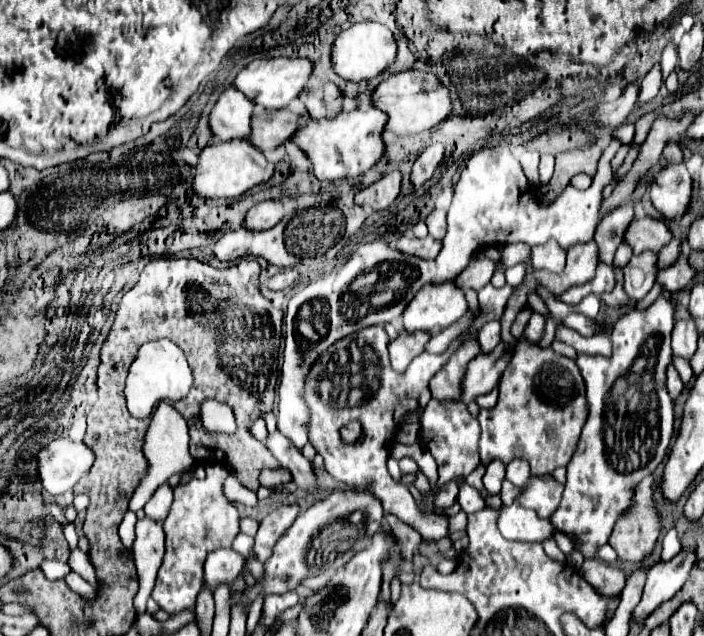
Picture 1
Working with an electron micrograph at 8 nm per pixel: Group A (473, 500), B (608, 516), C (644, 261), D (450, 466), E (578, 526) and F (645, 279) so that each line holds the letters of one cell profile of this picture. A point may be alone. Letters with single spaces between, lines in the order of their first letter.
A
B E
C F
D

